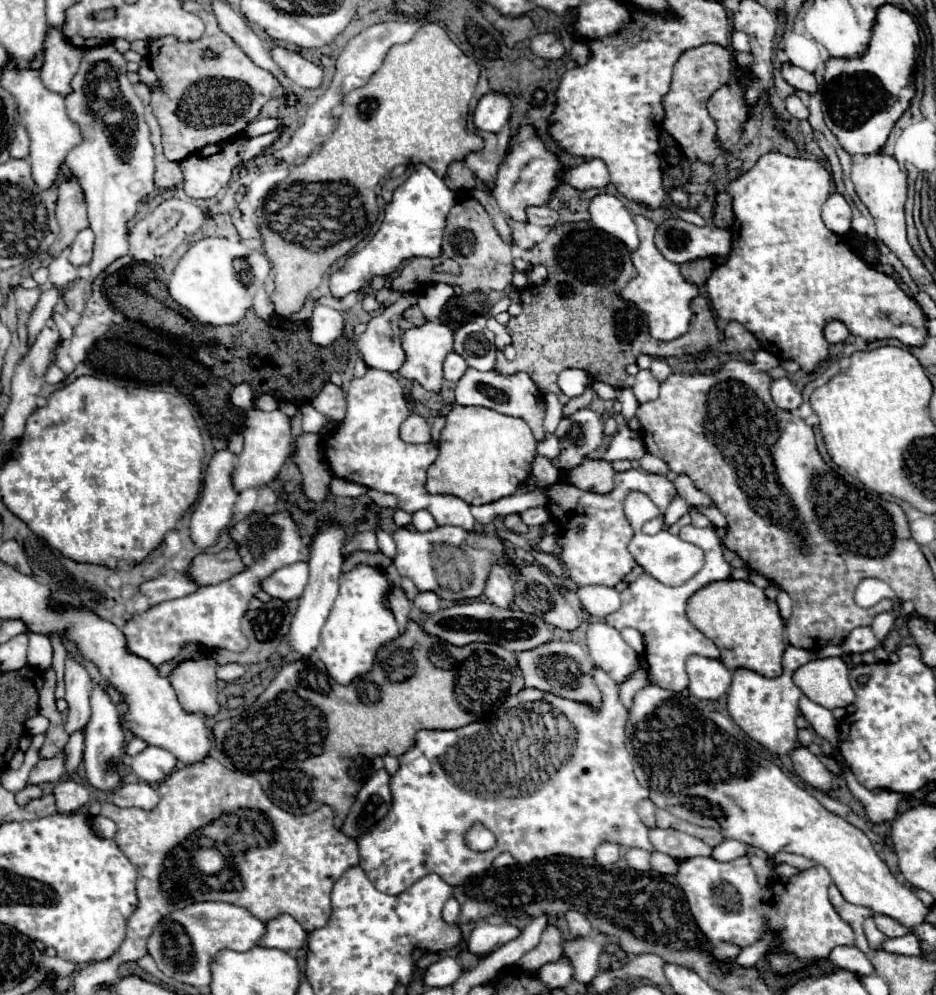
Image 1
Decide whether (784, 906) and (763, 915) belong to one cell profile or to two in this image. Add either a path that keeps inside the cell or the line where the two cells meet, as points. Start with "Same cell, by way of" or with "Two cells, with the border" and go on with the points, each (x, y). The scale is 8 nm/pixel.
Same cell, by way of (777, 918)

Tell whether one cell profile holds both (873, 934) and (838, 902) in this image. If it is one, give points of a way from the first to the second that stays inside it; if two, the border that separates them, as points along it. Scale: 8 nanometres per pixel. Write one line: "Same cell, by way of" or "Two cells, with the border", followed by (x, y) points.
Two cells, with the border (872, 952), (868, 944), (863, 929), (863, 925), (869, 917), (873, 917)

